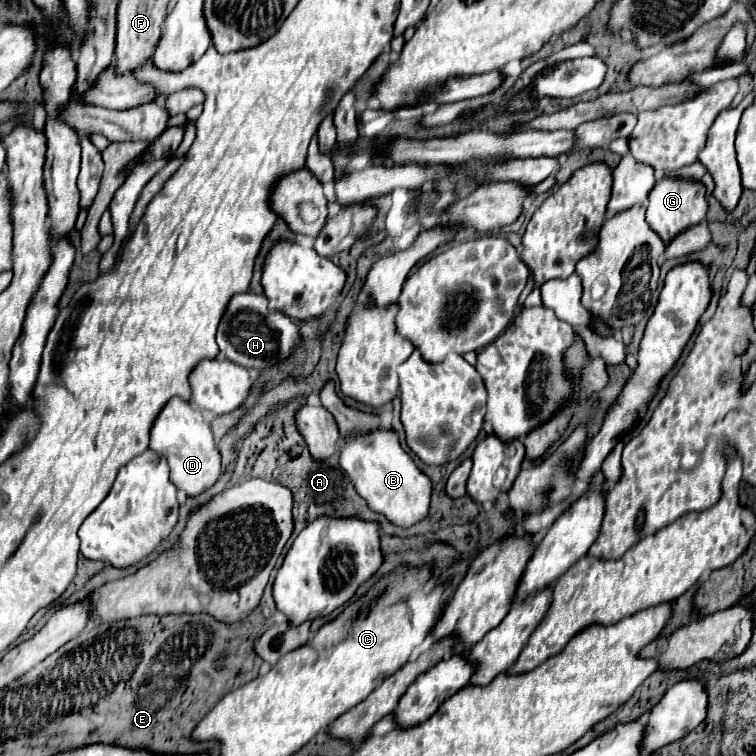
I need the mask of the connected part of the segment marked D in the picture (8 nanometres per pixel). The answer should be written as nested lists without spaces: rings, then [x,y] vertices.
[[[171,398],[167,406],[163,406],[163,410],[157,414],[151,426],[149,448],[161,452],[169,460],[171,480],[189,496],[201,494],[219,478],[221,454],[215,446],[211,426],[205,422],[203,414],[199,410],[193,410],[191,402],[183,398]]]

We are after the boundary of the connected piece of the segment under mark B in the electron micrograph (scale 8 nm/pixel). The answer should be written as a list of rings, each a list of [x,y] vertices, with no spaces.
[[[379,428],[371,434],[347,434],[339,450],[339,464],[371,510],[385,514],[393,524],[407,528],[427,516],[431,480],[415,466],[411,456],[405,454],[395,430]]]

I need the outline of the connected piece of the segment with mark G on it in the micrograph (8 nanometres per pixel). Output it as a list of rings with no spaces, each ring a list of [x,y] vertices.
[[[659,178],[649,192],[649,206],[647,206],[647,224],[665,240],[669,242],[673,236],[683,232],[685,228],[701,222],[707,212],[705,202],[705,186],[703,182],[687,182],[681,178]]]

